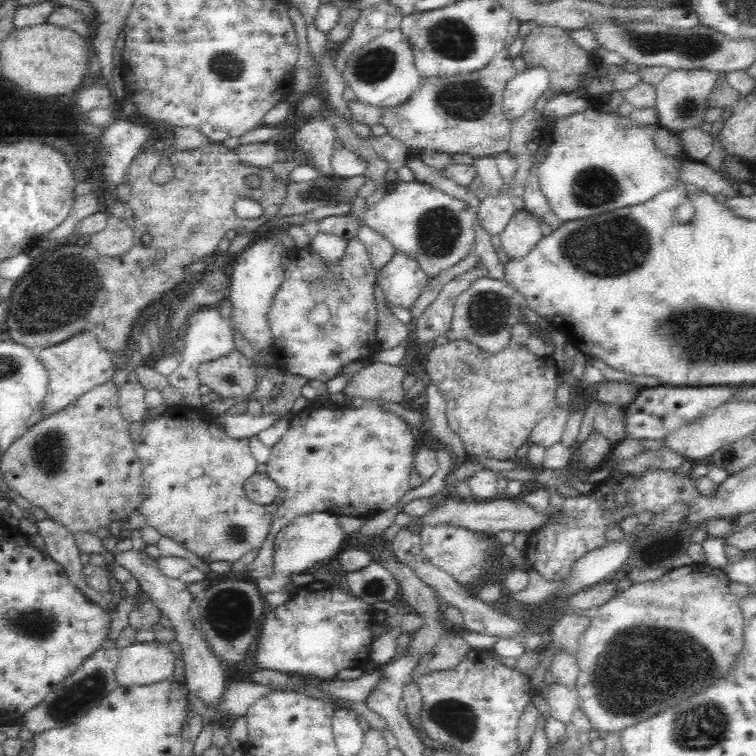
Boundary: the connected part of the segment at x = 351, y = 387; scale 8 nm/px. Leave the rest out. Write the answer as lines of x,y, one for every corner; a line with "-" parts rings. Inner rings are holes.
372,361
351,376
341,397
358,397
365,402
401,402
406,400
404,366

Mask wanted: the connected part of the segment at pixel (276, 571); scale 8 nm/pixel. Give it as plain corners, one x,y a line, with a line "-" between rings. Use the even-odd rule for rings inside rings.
326,511
303,514
293,518
288,526
279,530
274,536
272,574
266,578
256,578
257,589
261,594
264,594
290,586
294,574
306,572
308,568
312,568
320,560
338,556
346,535
346,532
339,525
338,516

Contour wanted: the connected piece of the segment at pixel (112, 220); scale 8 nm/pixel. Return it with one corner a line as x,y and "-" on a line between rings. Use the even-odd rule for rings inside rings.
108,216
106,228
91,236
88,246
102,257
120,257
134,244
133,226
129,220

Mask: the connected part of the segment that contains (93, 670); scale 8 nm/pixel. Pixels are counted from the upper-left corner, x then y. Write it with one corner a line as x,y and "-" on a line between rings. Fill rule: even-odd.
117,648
92,652
74,674
68,675
63,682
59,683
53,693
47,695
38,706
23,714
24,726
34,734
46,732
52,728
62,728
70,725
78,717
82,717
83,713
91,708
99,706
102,698
112,690
116,690
118,686
114,676
118,658
120,656

